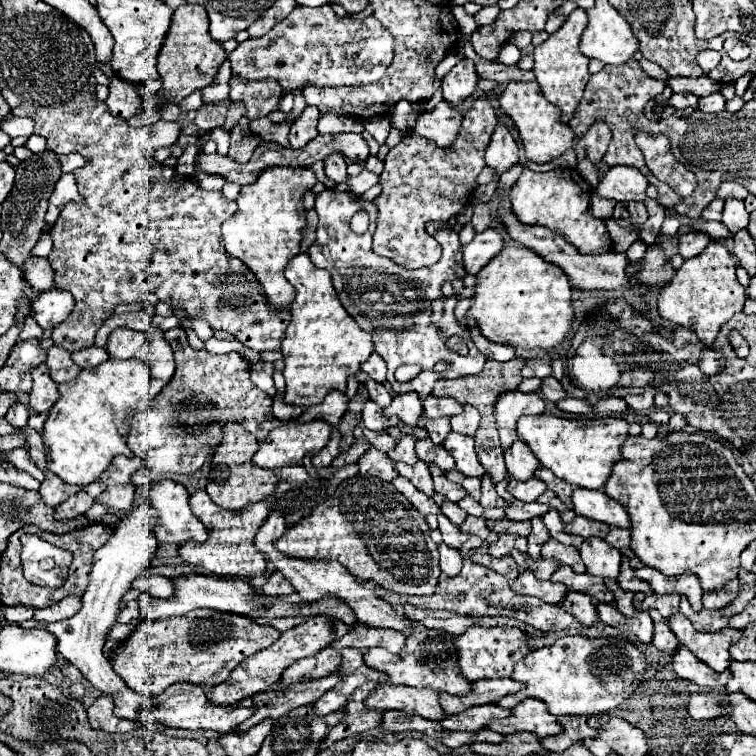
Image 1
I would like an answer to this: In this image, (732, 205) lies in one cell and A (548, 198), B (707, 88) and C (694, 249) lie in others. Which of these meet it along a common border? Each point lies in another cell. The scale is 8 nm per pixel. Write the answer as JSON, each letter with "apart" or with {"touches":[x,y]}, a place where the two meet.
{"A":"apart","B":"apart","C":"apart"}

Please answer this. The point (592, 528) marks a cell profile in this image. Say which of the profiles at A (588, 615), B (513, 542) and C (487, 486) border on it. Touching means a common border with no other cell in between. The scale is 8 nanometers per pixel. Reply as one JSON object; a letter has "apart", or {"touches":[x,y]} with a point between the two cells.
{"A":"apart","B":"apart","C":"apart"}

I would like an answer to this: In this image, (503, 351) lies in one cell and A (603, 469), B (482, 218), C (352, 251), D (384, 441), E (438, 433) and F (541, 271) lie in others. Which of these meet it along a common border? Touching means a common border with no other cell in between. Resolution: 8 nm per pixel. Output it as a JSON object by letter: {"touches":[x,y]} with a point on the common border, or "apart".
{"A":"apart","B":"apart","C":{"touches":[476,346]},"D":"apart","E":"apart","F":{"touches":[493,340]}}

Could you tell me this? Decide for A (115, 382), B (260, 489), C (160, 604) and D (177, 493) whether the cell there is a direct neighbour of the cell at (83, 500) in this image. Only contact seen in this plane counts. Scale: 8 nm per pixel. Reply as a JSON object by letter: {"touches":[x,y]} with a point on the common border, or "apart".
{"A":{"touches":[90,483]},"B":"apart","C":"apart","D":"apart"}

